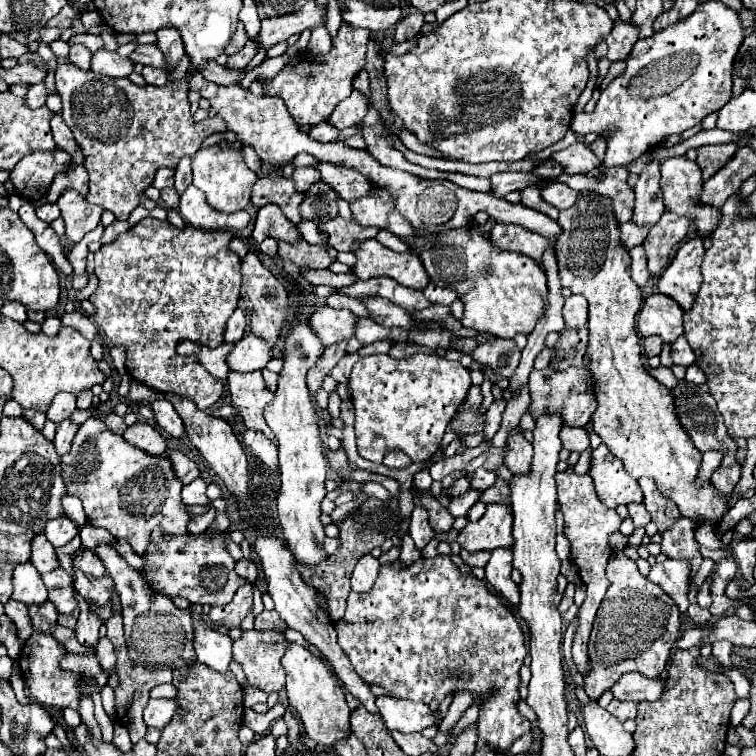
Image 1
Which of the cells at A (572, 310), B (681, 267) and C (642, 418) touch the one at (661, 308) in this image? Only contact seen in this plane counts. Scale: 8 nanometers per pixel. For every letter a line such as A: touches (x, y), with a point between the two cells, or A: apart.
A: apart
B: touches (672, 299)
C: touches (635, 321)

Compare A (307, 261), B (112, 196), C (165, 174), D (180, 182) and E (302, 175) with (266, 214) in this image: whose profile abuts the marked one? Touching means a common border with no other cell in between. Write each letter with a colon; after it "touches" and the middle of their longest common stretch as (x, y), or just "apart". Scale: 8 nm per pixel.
A: touches (289, 241)
B: apart
C: apart
D: apart
E: apart

